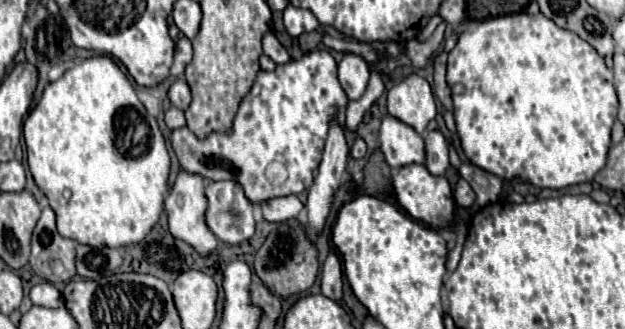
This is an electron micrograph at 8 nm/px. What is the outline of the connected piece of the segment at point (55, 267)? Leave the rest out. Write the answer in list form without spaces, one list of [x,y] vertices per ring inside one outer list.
[[[42,208],[42,216],[32,232],[30,266],[36,276],[58,284],[70,282],[74,270],[74,240],[66,240],[58,234],[54,222],[54,210]]]

